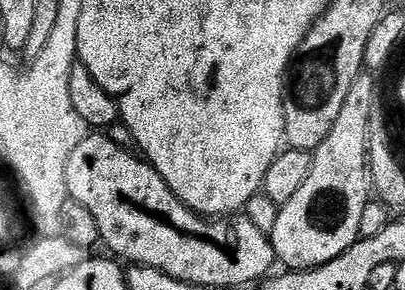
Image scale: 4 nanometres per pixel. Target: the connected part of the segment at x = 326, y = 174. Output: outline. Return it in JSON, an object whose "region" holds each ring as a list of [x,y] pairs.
{"region":[[[363,73],[352,81],[352,89],[348,89],[348,98],[340,108],[340,117],[336,117],[336,125],[332,125],[332,133],[324,137],[324,141],[313,151],[312,173],[308,173],[308,181],[292,196],[288,205],[278,208],[275,227],[268,234],[274,247],[274,258],[283,268],[291,271],[310,271],[313,267],[328,265],[340,253],[344,253],[360,238],[360,220],[364,214],[364,205],[371,202],[372,188],[370,182],[369,151],[369,115],[376,106],[376,97],[370,94],[370,83],[375,76]]]}

